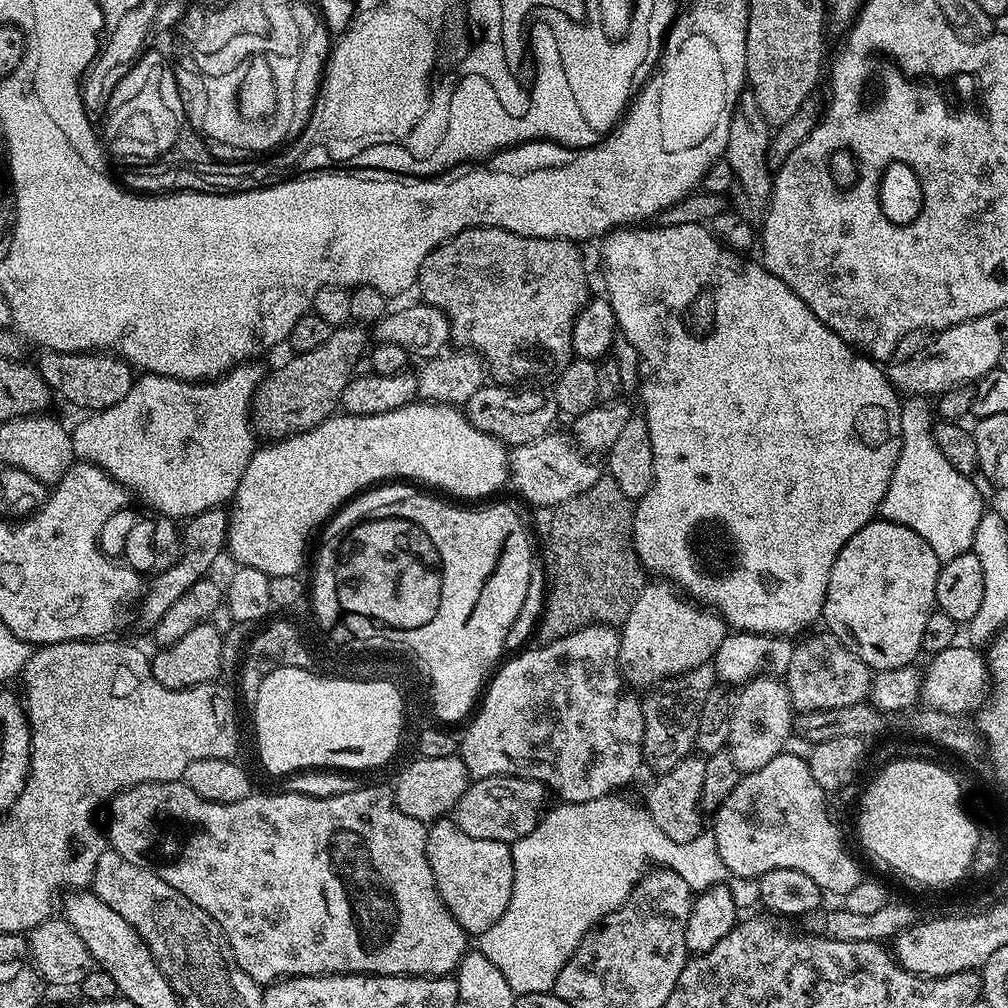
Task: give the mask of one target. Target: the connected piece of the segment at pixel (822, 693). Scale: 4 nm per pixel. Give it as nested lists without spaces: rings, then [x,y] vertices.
[[[815,632],[808,634],[813,636],[805,635],[805,640],[796,644],[790,658],[790,670],[786,670],[782,677],[784,685],[788,687],[793,709],[796,712],[809,712],[815,708],[834,710],[840,706],[865,703],[872,685],[873,669],[832,632]]]

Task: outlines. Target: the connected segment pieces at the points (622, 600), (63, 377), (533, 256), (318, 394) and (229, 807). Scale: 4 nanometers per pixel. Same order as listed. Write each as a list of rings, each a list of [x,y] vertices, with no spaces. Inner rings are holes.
[[[607,474],[601,475],[599,482],[589,490],[578,493],[551,511],[551,527],[543,536],[540,548],[547,580],[545,605],[536,629],[536,638],[540,644],[548,644],[591,623],[616,628],[628,618],[646,585],[646,572],[637,558],[632,540],[634,512],[635,503],[622,494],[617,482]]]
[[[41,351],[38,371],[49,389],[64,400],[69,400],[76,408],[99,410],[122,402],[130,394],[134,379],[134,369],[127,360],[107,352],[50,352]]]
[[[467,228],[465,232],[460,232],[454,238],[450,238],[446,243],[438,245],[431,254],[422,262],[420,273],[415,282],[415,287],[420,288],[419,299],[431,307],[437,307],[449,320],[451,328],[451,339],[460,343],[461,349],[471,350],[476,353],[486,365],[487,375],[493,381],[505,386],[516,386],[521,382],[536,382],[539,376],[551,377],[559,373],[560,369],[566,367],[574,359],[572,350],[572,327],[578,318],[578,314],[584,309],[584,305],[590,299],[588,293],[588,268],[584,265],[584,260],[580,257],[579,243],[571,240],[555,240],[554,238],[534,238],[533,236],[523,236],[514,234],[510,230],[501,228]]]
[[[356,324],[335,327],[330,337],[317,350],[295,353],[281,368],[276,368],[273,372],[271,369],[257,386],[252,399],[250,419],[255,435],[260,438],[265,436],[263,439],[268,442],[283,440],[285,436],[312,429],[333,415],[339,407],[342,392],[354,374],[354,367],[365,355],[368,346],[365,332],[367,334],[363,327]]]
[[[183,779],[171,780],[170,782],[150,782],[149,784],[139,784],[133,788],[126,788],[118,795],[112,797],[107,805],[106,813],[108,812],[108,828],[106,824],[106,840],[110,845],[111,851],[122,854],[122,858],[126,858],[126,862],[134,862],[135,864],[144,864],[147,861],[148,851],[158,842],[158,837],[161,835],[156,829],[151,829],[153,822],[166,822],[167,820],[177,820],[178,822],[191,822],[196,824],[196,836],[192,836],[192,844],[188,844],[188,852],[175,853],[176,861],[173,864],[159,865],[158,871],[160,876],[166,882],[170,882],[170,886],[174,886],[174,890],[178,890],[178,894],[186,894],[186,898],[190,898],[190,902],[194,902],[194,906],[202,906],[202,910],[206,910],[206,914],[210,914],[210,918],[214,918],[214,922],[218,922],[218,926],[222,930],[222,934],[226,934],[226,938],[230,942],[230,950],[234,950],[234,958],[238,962],[238,966],[242,966],[242,970],[246,970],[246,974],[250,974],[250,978],[254,978],[254,982],[261,986],[275,984],[278,980],[286,980],[289,976],[336,976],[339,972],[362,972],[369,976],[452,976],[456,968],[460,964],[460,959],[464,957],[465,952],[470,948],[470,937],[464,931],[462,926],[458,926],[458,922],[450,914],[448,907],[442,902],[442,898],[438,894],[438,886],[434,882],[434,874],[430,870],[430,862],[426,858],[426,838],[428,837],[428,828],[425,821],[418,818],[410,818],[410,814],[402,814],[402,810],[398,810],[396,798],[391,787],[388,788],[365,788],[359,786],[353,792],[338,794],[336,797],[310,797],[302,793],[290,793],[287,790],[281,790],[277,796],[259,796],[253,794],[242,798],[238,802],[210,802],[206,798],[202,798],[198,794],[194,794],[194,790],[190,790],[190,786],[186,786]]]

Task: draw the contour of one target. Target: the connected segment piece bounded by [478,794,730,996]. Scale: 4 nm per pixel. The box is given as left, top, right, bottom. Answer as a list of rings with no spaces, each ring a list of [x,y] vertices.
[[[624,794],[594,798],[594,802],[574,802],[573,804],[560,802],[557,805],[557,808],[549,807],[545,811],[544,815],[540,817],[538,826],[534,826],[534,830],[530,830],[530,834],[526,834],[526,838],[522,838],[511,845],[512,861],[514,862],[514,890],[510,894],[510,906],[506,910],[506,914],[502,914],[502,918],[498,918],[498,922],[494,926],[490,926],[490,930],[486,930],[478,937],[478,951],[486,958],[490,958],[490,962],[494,962],[494,966],[498,966],[498,970],[502,970],[502,978],[506,978],[506,982],[510,982],[512,991],[521,996],[551,992],[555,989],[558,974],[562,974],[562,966],[566,966],[566,962],[570,962],[573,954],[580,949],[584,935],[590,929],[595,928],[605,916],[609,916],[610,913],[618,910],[626,903],[628,897],[632,895],[633,886],[644,877],[649,866],[657,863],[656,856],[664,855],[661,860],[658,860],[659,867],[674,870],[674,874],[678,874],[678,878],[682,878],[682,882],[686,882],[686,886],[690,886],[693,893],[696,894],[705,892],[707,888],[723,885],[727,881],[724,879],[729,879],[730,876],[727,866],[722,862],[716,840],[713,838],[711,831],[704,830],[692,842],[674,842],[671,838],[664,838],[662,830],[654,822],[654,818],[651,817],[647,807],[643,803],[635,804],[634,801],[627,800]]]

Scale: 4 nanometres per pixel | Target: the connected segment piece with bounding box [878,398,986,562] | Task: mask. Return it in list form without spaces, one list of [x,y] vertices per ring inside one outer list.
[[[908,398],[900,405],[902,450],[878,512],[883,519],[914,530],[943,562],[972,551],[974,530],[978,530],[986,505],[979,490],[971,484],[973,481],[946,462],[946,454],[942,454],[932,437],[933,409],[924,404],[927,403]]]

